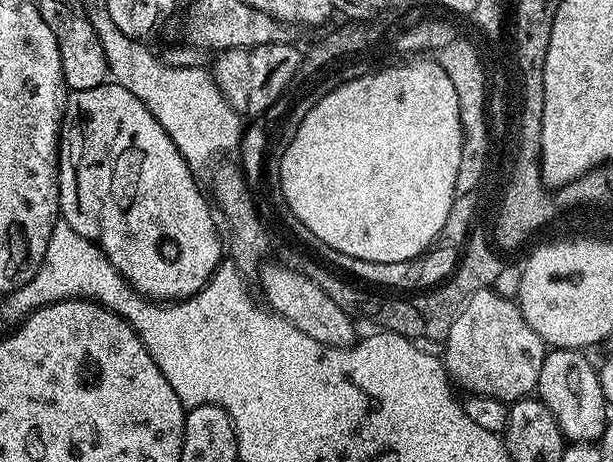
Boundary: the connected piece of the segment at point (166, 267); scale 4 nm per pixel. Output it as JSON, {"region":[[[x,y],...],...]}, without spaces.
{"region":[[[112,80],[103,86],[68,91],[57,172],[60,217],[79,236],[87,236],[87,240],[94,242],[142,298],[151,298],[158,304],[192,298],[222,265],[221,238],[213,223],[214,211],[197,178],[171,136],[167,136],[163,124],[147,112],[139,96]]]}

